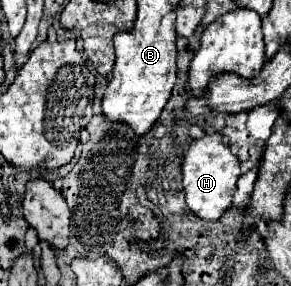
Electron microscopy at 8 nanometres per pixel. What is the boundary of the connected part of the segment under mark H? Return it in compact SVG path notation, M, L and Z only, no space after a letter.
M220 133L204 135L202 139L192 141L186 147L184 153L184 191L186 191L186 203L188 207L206 221L218 221L224 211L232 207L232 197L236 191L236 181L240 177L240 161L236 155L232 155L230 147L222 141Z

